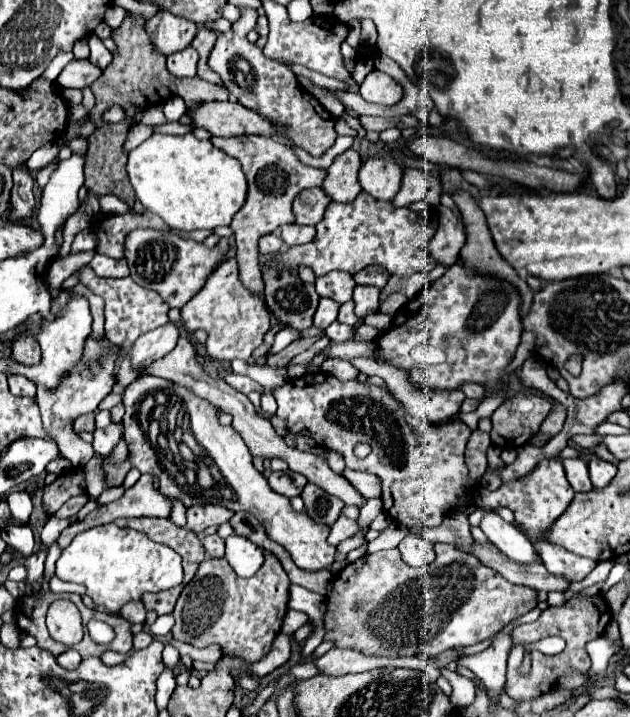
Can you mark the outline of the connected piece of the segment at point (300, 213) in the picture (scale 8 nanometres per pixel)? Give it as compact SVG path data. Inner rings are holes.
M308 188L302 190L294 200L294 216L296 224L310 224L316 226L326 212L326 206L332 198L322 188Z

